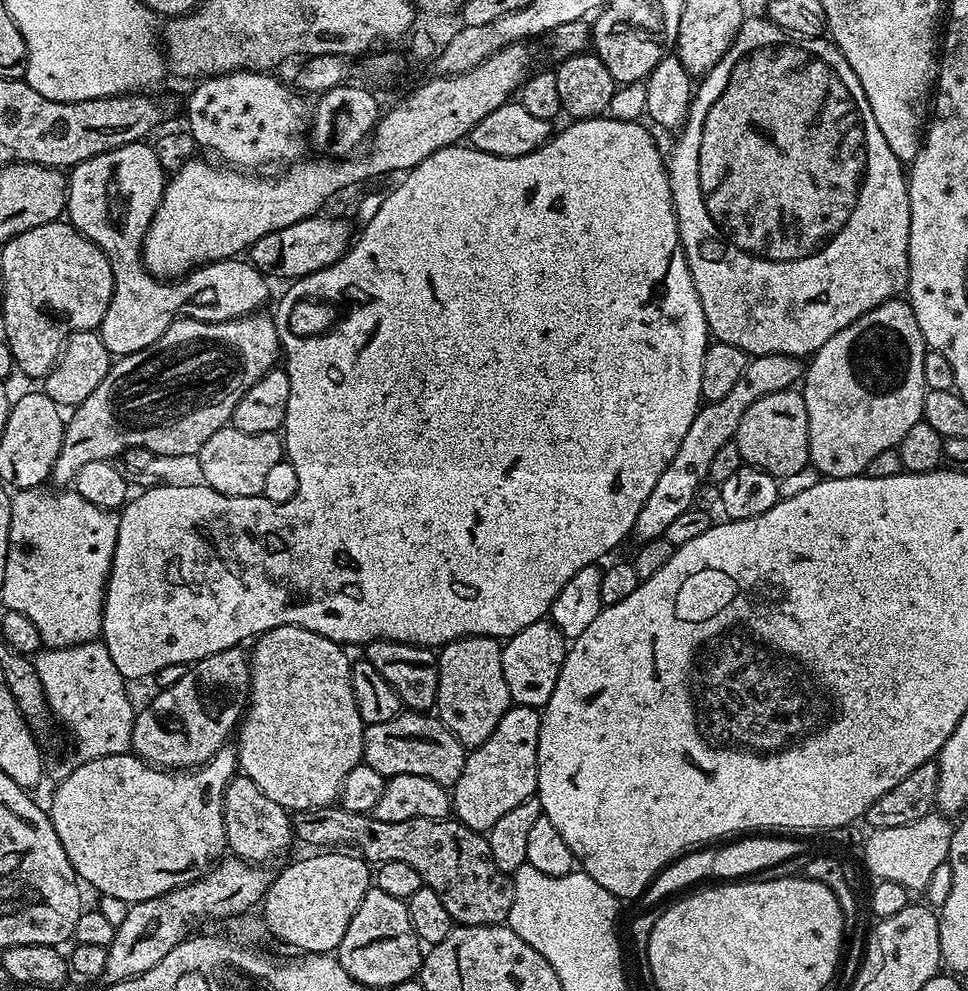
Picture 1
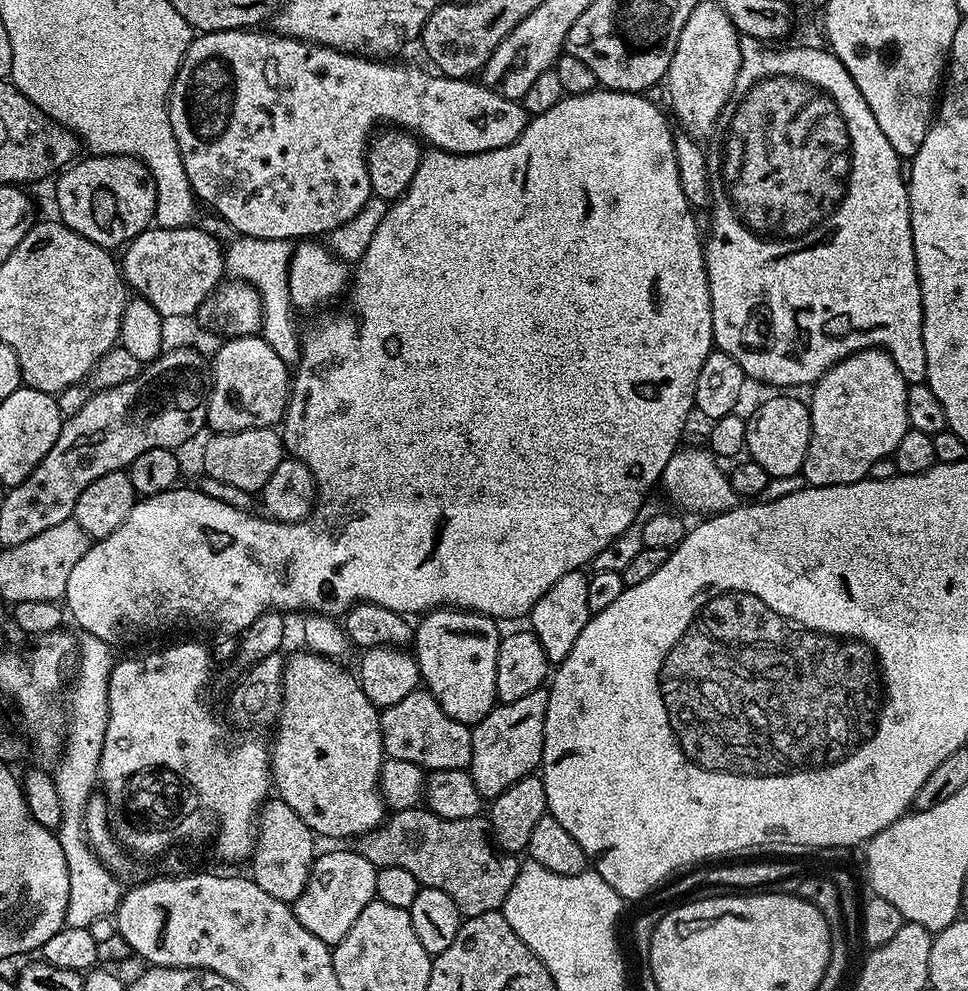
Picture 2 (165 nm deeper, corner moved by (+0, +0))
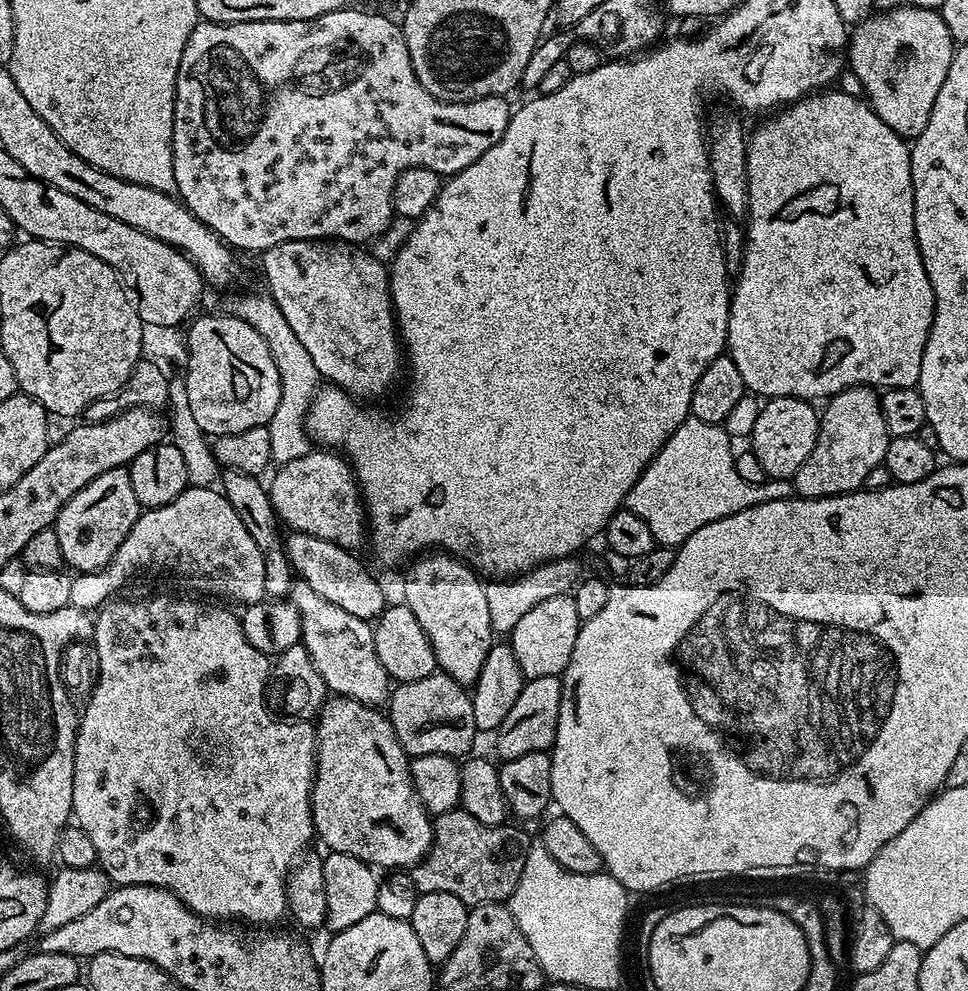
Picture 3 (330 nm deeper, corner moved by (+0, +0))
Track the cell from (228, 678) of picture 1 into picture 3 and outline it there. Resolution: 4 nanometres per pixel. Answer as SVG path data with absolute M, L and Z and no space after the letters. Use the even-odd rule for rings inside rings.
M225 468L219 474L221 475L221 485L219 484L219 487L224 493L224 500L230 502L234 514L238 514L238 518L242 518L242 526L246 526L246 530L250 530L250 538L258 546L260 556L264 560L263 595L268 598L287 597L292 590L294 573L292 563L288 561L288 553L284 550L282 532L280 536L280 524L272 505L269 489L265 485L263 488L259 484L261 481L257 477L242 474L242 470Z

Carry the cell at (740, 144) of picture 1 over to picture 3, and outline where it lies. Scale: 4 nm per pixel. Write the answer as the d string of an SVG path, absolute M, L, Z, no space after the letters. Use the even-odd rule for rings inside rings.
M821 90L815 94L809 94L794 104L781 107L775 114L769 115L765 124L760 124L756 129L751 129L746 140L748 157L746 158L746 174L748 175L748 214L746 217L746 239L744 241L744 261L742 270L734 278L730 288L728 302L728 342L726 345L727 355L731 356L734 366L738 366L738 374L742 374L742 382L749 393L760 398L774 396L796 396L799 400L809 402L823 401L838 395L847 388L859 388L867 386L877 390L886 388L914 388L920 383L922 374L922 354L926 350L926 338L930 334L930 326L934 318L934 290L930 286L930 278L926 278L926 266L922 262L922 254L916 245L916 231L914 230L914 190L912 189L912 153L905 137L899 136L878 114L872 109L871 104L861 97L851 96L839 90Z

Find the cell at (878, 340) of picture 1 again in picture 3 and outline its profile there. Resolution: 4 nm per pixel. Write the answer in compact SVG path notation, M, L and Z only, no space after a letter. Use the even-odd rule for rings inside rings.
M867 386L847 388L831 397L824 406L824 412L822 408L819 413L820 429L814 450L810 450L810 458L806 458L790 478L795 495L805 500L841 496L863 489L866 474L870 474L874 466L883 464L888 449L890 437L882 418L877 389Z

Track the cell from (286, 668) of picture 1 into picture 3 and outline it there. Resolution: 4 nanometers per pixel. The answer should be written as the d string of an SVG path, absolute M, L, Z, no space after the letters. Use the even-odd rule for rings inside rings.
M345 696L329 699L321 708L318 717L318 759L316 778L312 786L312 826L318 840L325 844L325 849L328 852L350 854L355 860L360 860L365 866L371 866L376 870L381 870L380 868L384 868L383 870L408 870L413 864L424 859L428 851L432 849L432 821L433 817L428 815L428 811L424 809L414 790L410 757L398 742L398 734L394 734L394 726L388 720L387 715L379 707L354 702Z

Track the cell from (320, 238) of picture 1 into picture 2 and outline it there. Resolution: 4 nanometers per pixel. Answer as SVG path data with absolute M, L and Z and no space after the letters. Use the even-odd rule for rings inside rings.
M149 226L122 249L122 275L125 284L139 299L150 302L160 316L188 315L195 317L196 311L225 279L224 248L208 232L197 226L186 228L162 228Z

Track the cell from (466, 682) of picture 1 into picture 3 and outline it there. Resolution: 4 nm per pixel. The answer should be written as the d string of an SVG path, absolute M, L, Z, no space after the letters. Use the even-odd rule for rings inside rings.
M451 554L432 555L421 555L407 565L409 568L404 576L402 600L410 610L414 610L414 618L418 618L418 626L426 630L426 638L430 638L430 646L434 650L437 669L445 672L450 678L454 678L454 682L472 686L482 674L482 662L486 662L486 654L494 643L489 603L486 602L486 584L465 561Z

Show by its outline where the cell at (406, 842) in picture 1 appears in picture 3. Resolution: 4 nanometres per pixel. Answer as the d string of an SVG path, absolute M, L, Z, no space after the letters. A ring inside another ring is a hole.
M457 806L446 814L435 817L432 821L432 849L424 859L413 864L410 874L414 878L414 886L422 892L441 892L454 894L469 906L478 904L499 904L511 901L514 890L522 878L522 866L526 866L529 850L534 846L534 840L527 836L515 823L508 822L498 826L486 826L486 822L478 822L474 814L465 812Z

